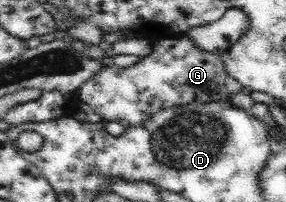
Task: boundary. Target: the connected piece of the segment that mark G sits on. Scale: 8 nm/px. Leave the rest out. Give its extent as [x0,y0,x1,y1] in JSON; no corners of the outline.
[75,34,243,129]

